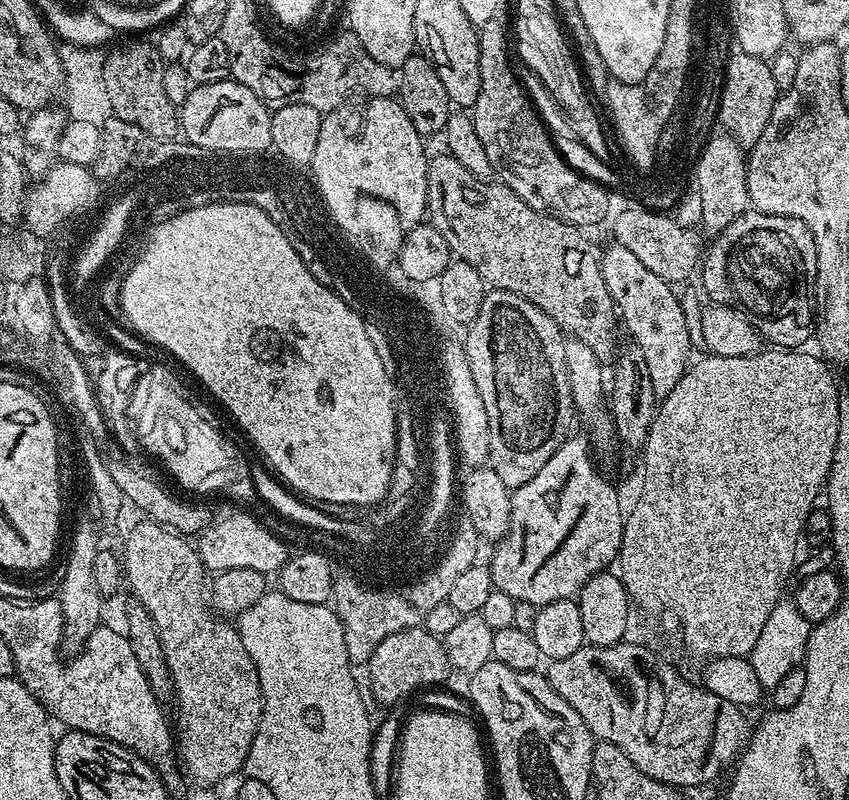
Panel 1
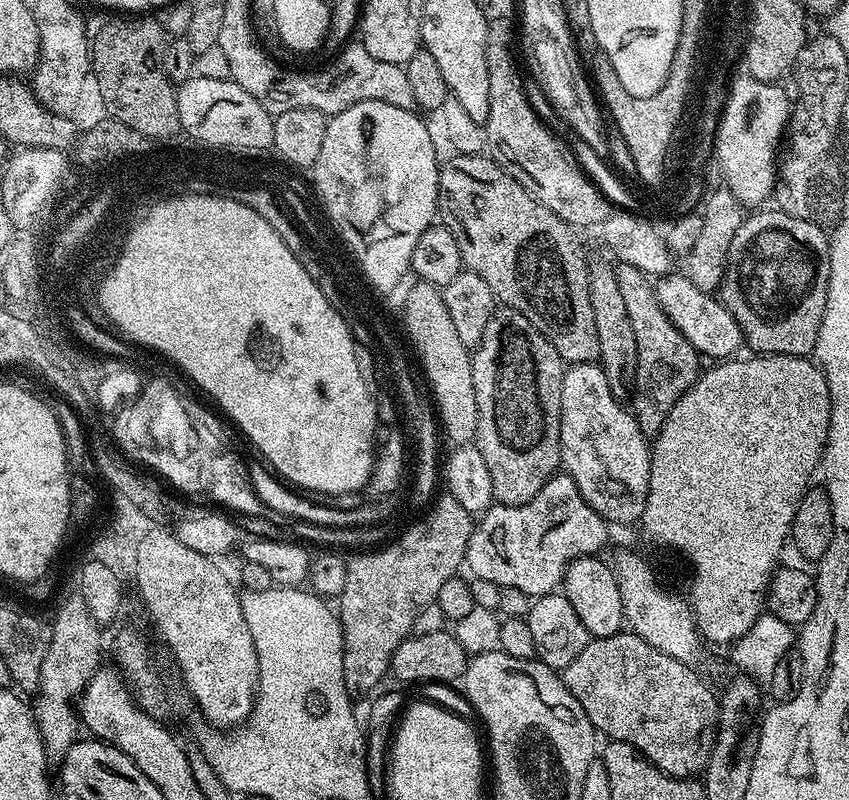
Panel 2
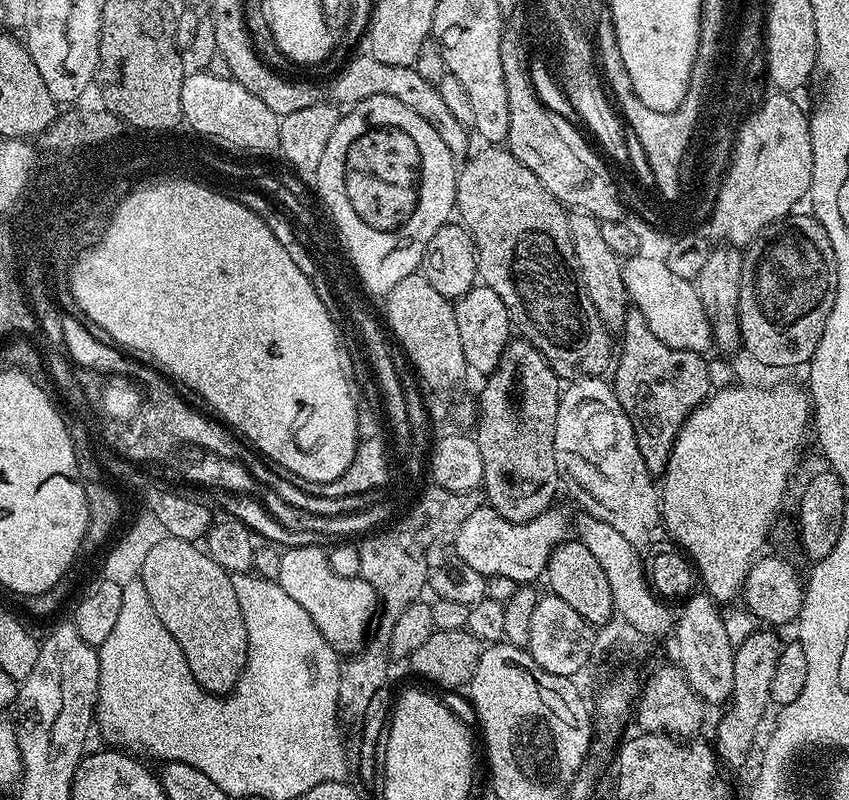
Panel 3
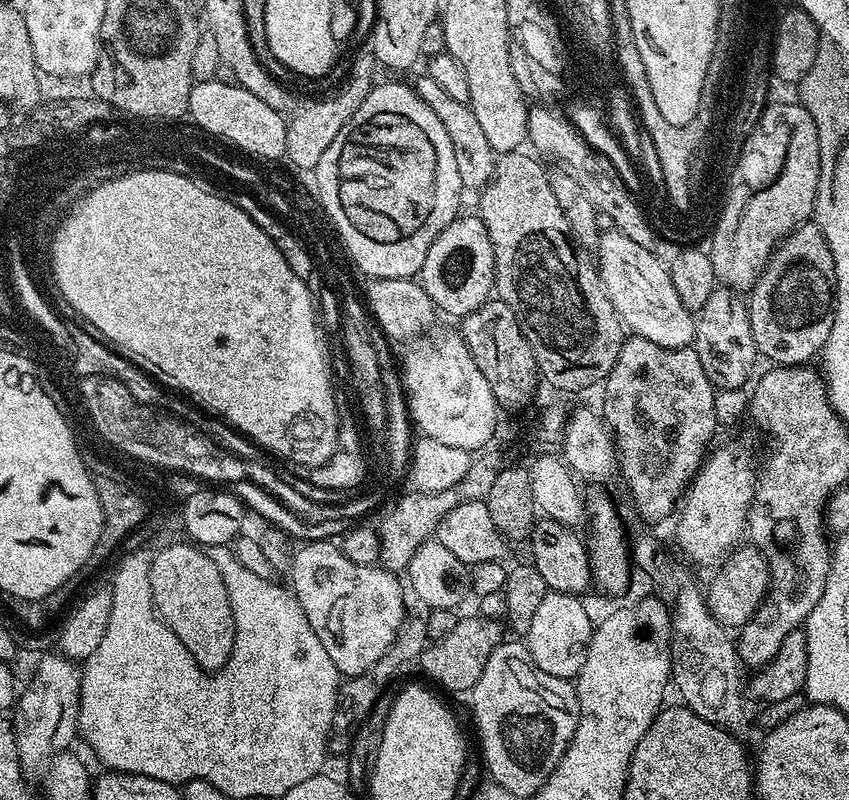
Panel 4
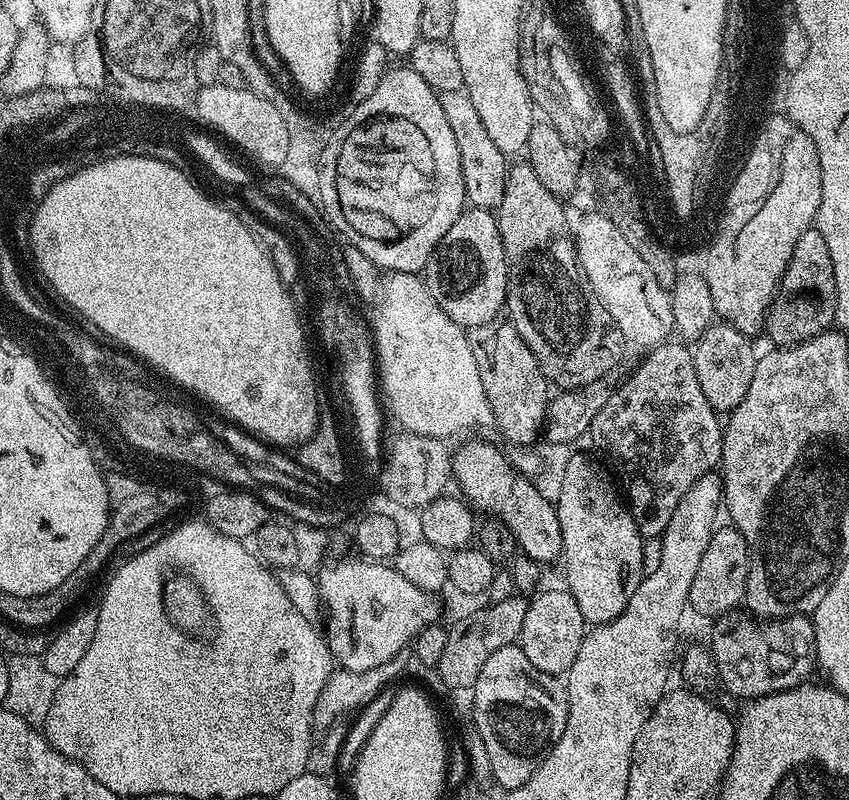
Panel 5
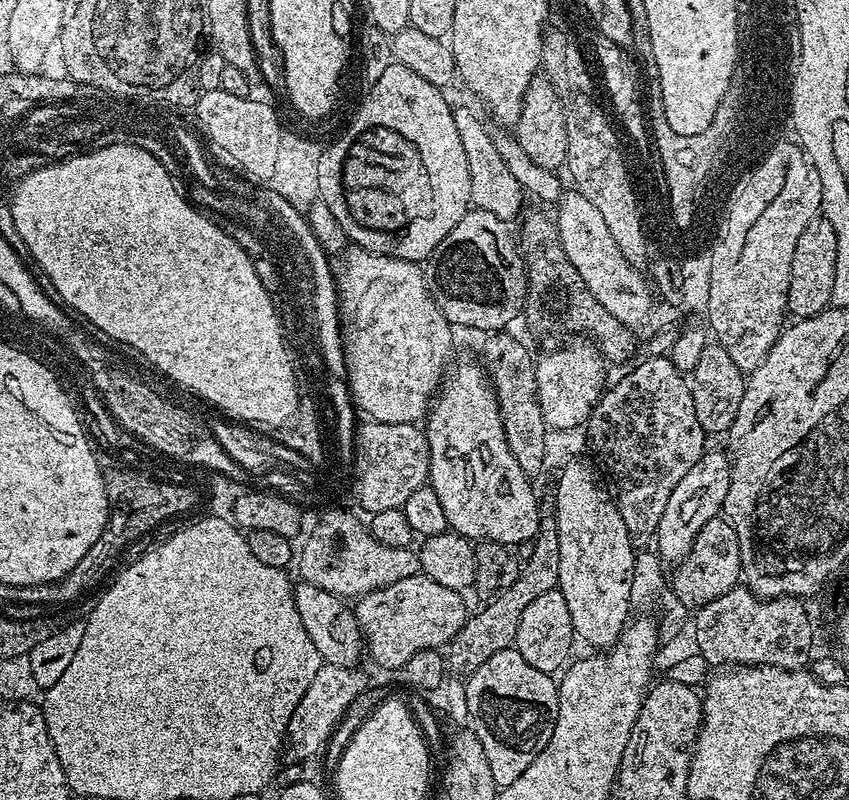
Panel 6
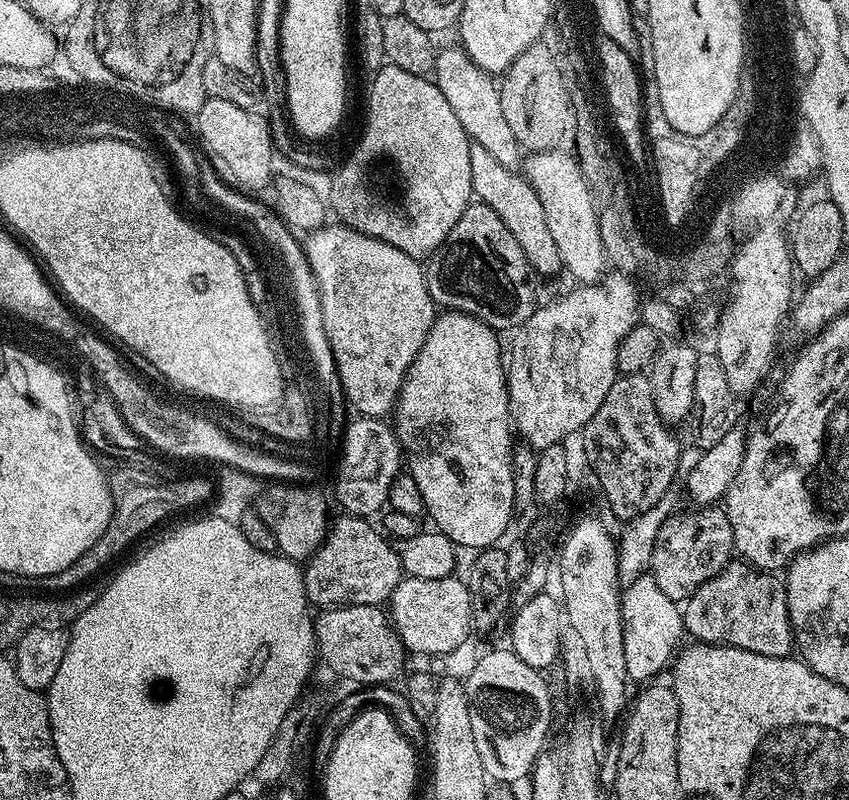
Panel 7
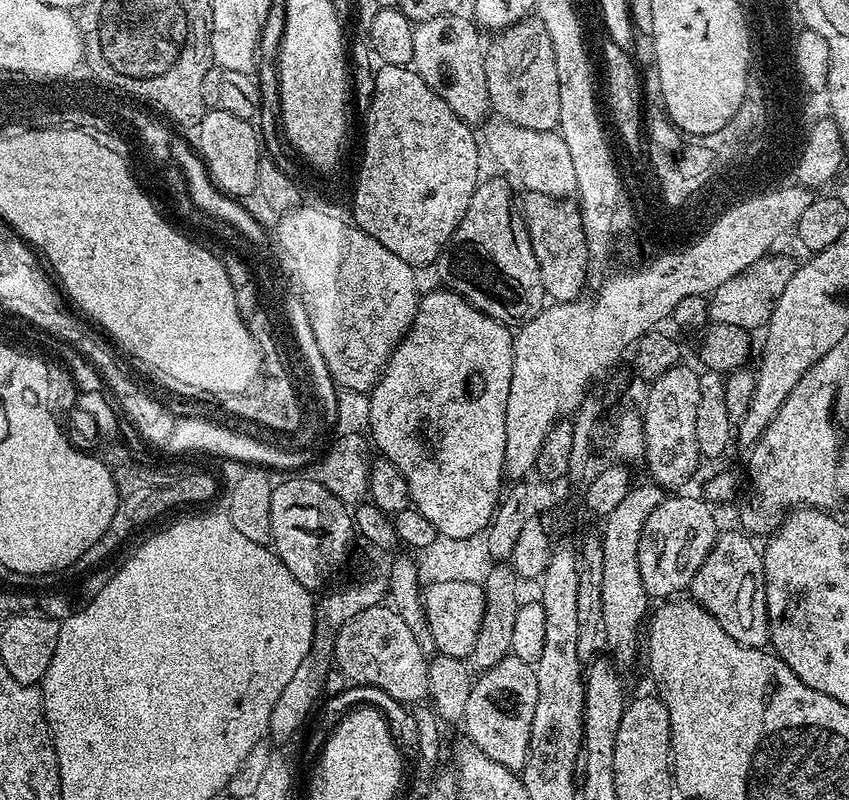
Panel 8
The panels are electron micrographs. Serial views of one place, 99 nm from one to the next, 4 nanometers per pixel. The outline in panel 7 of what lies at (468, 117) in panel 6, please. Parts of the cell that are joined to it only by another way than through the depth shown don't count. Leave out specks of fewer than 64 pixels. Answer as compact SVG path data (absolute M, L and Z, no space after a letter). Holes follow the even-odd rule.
M473 142L470 143L470 182L473 197L479 203L490 206L490 210L502 218L506 230L514 234L533 273L537 277L552 276L556 271L559 273L562 268L560 255L552 250L554 238L550 238L550 226L546 226L546 218L526 218L526 206L522 206L522 186L514 186L514 171L502 166L485 147Z

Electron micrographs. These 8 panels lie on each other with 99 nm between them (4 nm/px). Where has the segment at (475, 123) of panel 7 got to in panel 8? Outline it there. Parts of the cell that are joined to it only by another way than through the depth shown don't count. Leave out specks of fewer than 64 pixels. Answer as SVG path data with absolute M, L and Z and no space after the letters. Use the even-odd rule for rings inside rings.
M465 13L419 21L413 32L412 68L428 86L456 114L469 125L481 123L489 113L488 83L485 74L485 51L481 31L476 22ZM470 86L470 88L466 88ZM462 87L464 88L462 88ZM486 114L486 115L485 115Z

